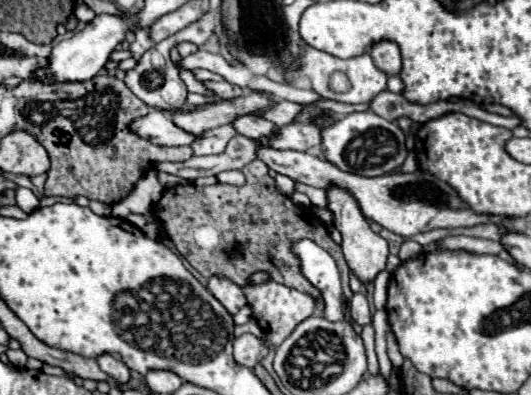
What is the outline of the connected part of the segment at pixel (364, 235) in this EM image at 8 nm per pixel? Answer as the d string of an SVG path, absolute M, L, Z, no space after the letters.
M331 184L325 188L325 192L327 192L327 210L331 210L331 214L333 214L333 226L343 236L343 254L345 254L349 268L357 274L357 278L361 282L373 280L377 276L377 272L385 270L385 262L387 262L387 254L389 254L387 242L371 230L371 226L369 226L367 218L363 216L355 196L349 190Z

